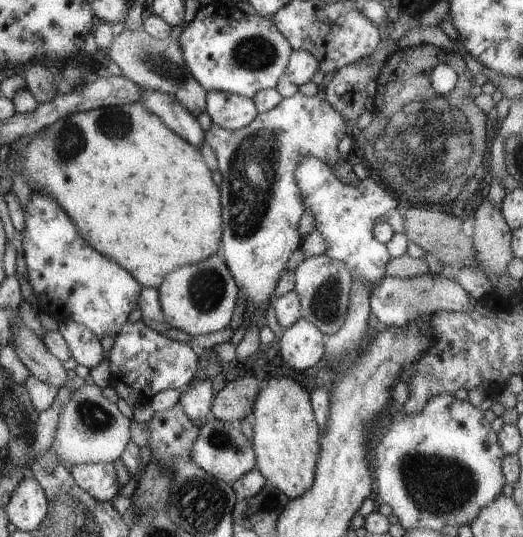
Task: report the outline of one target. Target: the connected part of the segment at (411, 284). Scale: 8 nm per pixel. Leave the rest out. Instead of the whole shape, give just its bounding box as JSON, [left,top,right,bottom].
[369,273,477,328]

